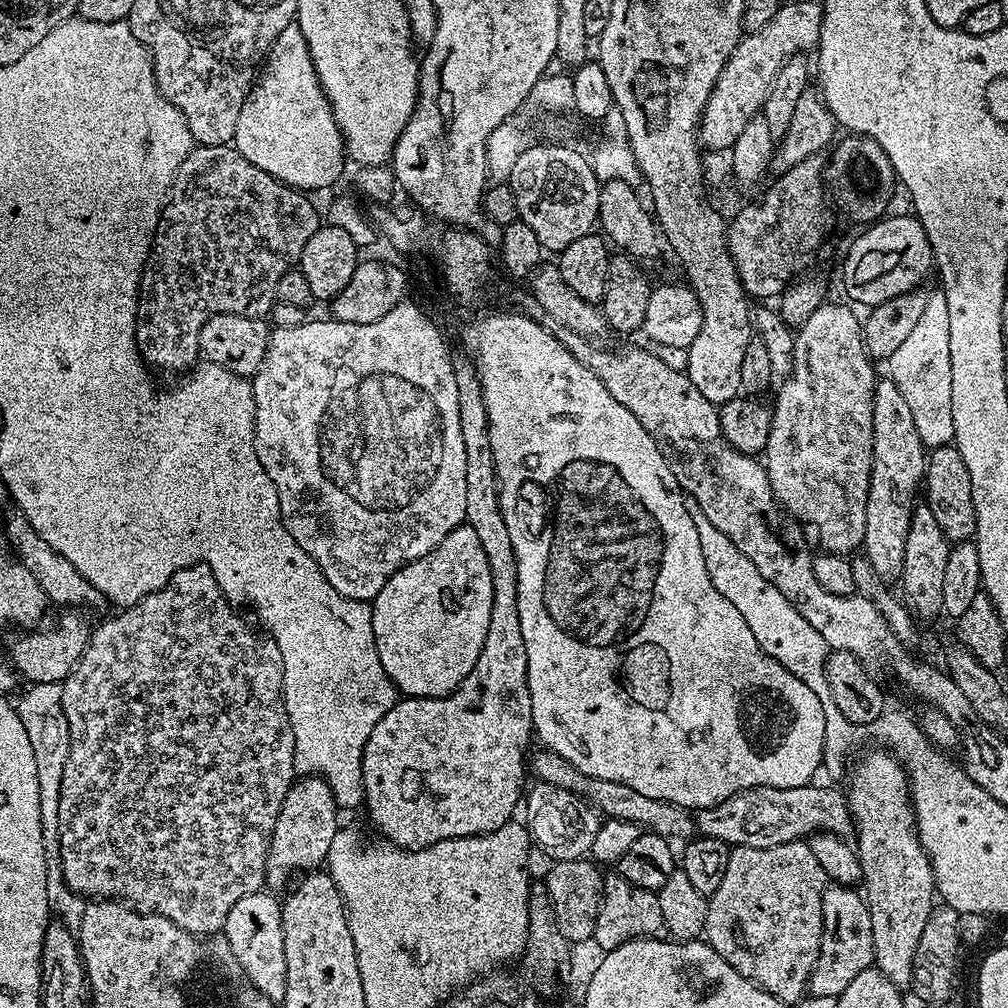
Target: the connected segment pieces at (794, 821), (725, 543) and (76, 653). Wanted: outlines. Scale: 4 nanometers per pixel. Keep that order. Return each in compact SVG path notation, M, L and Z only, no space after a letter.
M815 783L797 788L751 788L742 790L721 804L701 808L695 813L696 832L718 838L730 846L778 846L786 842L804 840L817 830L847 837L853 831L852 815L843 791L836 788L816 788Z
M686 499L686 510L694 526L698 526L698 542L702 542L702 558L706 558L706 574L710 574L714 590L718 590L718 594L727 598L734 610L742 614L742 619L746 626L750 626L760 649L782 666L786 666L786 670L790 670L794 678L806 682L806 686L810 686L810 690L818 694L818 702L822 702L822 714L826 714L822 768L825 773L828 771L832 776L843 777L849 763L848 751L855 746L861 729L851 724L842 710L834 706L834 694L830 694L824 669L830 651L826 638L822 638L822 634L818 634L818 630L814 630L814 626L810 626L810 622L806 622L806 618L802 618L802 614L798 614L798 610L794 610L794 606L790 606L790 602L782 598L782 593L776 587L770 586L770 582L766 582L766 578L758 574L758 566L754 566L754 562L750 562L750 558L746 558L746 554L742 554L742 550L738 550L738 546L734 546L734 542L730 542L730 538L722 534L722 530L710 523L710 518L702 514L702 506L698 506L698 502Z
M64 610L59 613L60 621L45 632L40 630L24 630L8 644L7 655L10 664L21 677L33 684L60 684L72 673L72 668L80 661L90 635L90 624L83 620L81 613L76 610Z

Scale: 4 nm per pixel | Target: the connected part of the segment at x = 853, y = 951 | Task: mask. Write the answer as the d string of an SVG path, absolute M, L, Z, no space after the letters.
M829 883L822 894L822 946L808 979L808 996L838 997L862 970L874 964L874 930L868 901L855 887Z

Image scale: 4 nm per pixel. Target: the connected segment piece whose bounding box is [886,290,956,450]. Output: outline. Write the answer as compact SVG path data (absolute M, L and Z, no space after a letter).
M943 290L931 291L926 300L926 310L922 314L922 318L918 322L918 326L914 326L913 332L906 338L906 342L902 342L902 346L898 346L898 350L894 350L892 357L886 361L888 368L887 375L898 386L898 390L902 390L902 398L906 398L906 403L910 405L910 415L914 418L914 427L918 430L918 438L922 438L925 449L931 450L941 448L943 444L952 444L956 439L954 434L954 410L952 409L952 367L950 366L950 306L946 306L946 294Z

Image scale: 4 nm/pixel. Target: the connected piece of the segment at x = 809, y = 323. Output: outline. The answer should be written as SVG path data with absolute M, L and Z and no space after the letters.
M825 302L820 305L818 310L814 310L814 314L810 314L810 318L806 318L804 323L799 325L793 342L792 374L775 389L775 392L777 391L776 404L771 405L770 438L766 442L762 453L762 463L768 469L770 490L774 494L776 503L793 521L795 521L794 519L805 520L806 523L813 524L816 527L816 536L820 539L821 545L819 547L823 551L833 554L855 553L864 543L864 535L866 534L866 498L870 490L870 474L872 473L872 399L874 398L874 390L878 379L878 373L872 369L874 361L864 348L861 317L859 315L856 317L847 308L849 305L844 304Z

